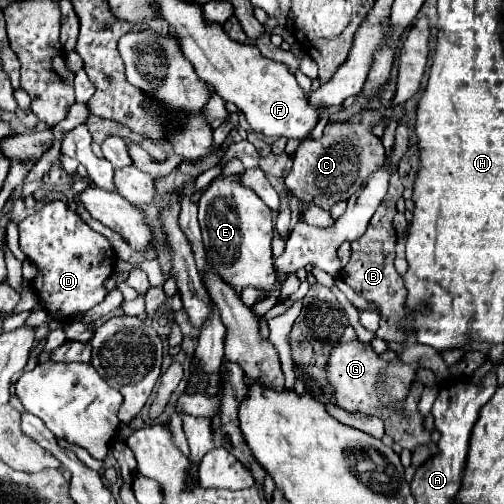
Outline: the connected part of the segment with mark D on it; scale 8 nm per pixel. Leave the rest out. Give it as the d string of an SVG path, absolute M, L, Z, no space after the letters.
M59 199L49 201L41 211L23 219L19 223L19 245L39 271L31 281L37 301L55 319L65 321L105 299L103 283L111 275L117 257L107 237L93 231L67 203Z

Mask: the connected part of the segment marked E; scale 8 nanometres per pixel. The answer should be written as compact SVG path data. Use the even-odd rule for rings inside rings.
M231 177L213 179L207 193L199 199L199 225L203 231L203 245L213 261L215 271L241 293L245 287L269 291L275 283L271 239L273 239L273 211L261 197L241 187Z

